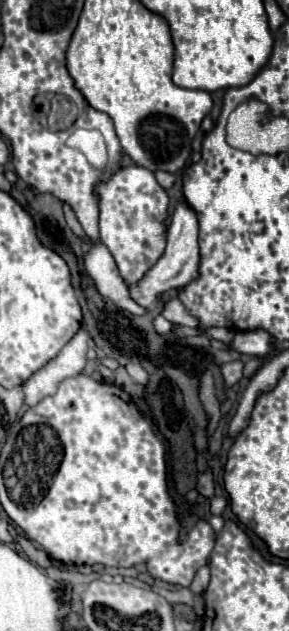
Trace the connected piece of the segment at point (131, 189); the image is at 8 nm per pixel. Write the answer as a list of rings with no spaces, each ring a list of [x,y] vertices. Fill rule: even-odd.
[[[125,166],[111,174],[109,180],[101,180],[95,186],[95,194],[99,196],[99,238],[109,248],[111,256],[117,262],[119,274],[127,286],[137,284],[143,276],[155,266],[155,262],[163,256],[167,244],[167,216],[169,216],[169,196],[159,186],[155,174],[151,170],[143,170],[141,166]]]

